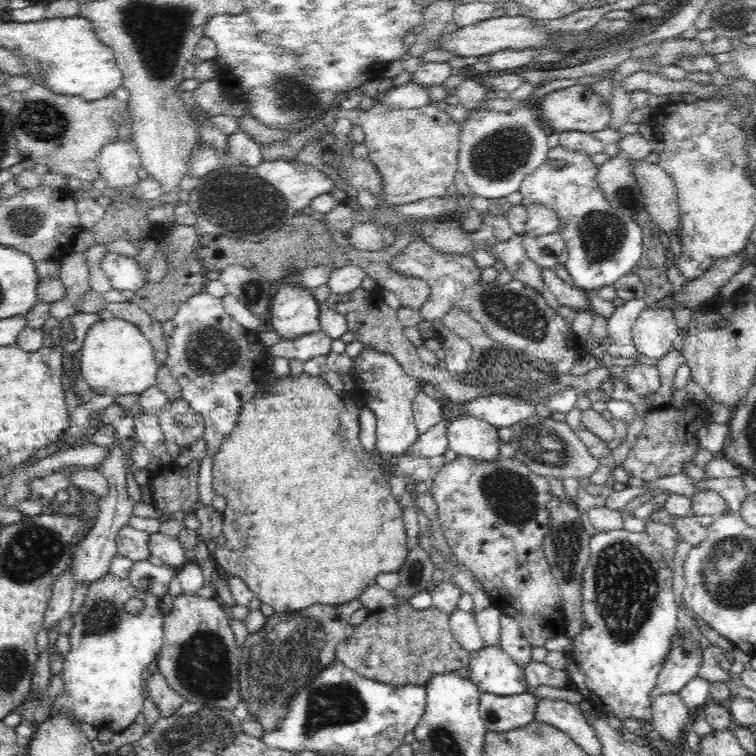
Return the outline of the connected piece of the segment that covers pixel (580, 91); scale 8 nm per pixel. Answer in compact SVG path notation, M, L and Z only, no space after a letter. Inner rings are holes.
M574 84L560 90L553 90L542 98L540 112L542 120L560 132L591 133L608 128L610 124L610 104L608 95L598 95L590 85Z

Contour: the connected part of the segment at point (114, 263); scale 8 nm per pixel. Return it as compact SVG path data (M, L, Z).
M107 252L102 260L102 271L114 290L138 290L147 283L142 268L135 258Z

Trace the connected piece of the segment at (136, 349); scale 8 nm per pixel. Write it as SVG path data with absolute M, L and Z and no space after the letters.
M101 319L89 328L80 350L80 367L88 386L96 394L124 396L140 395L150 386L156 385L159 364L155 359L155 349L134 323L126 319Z

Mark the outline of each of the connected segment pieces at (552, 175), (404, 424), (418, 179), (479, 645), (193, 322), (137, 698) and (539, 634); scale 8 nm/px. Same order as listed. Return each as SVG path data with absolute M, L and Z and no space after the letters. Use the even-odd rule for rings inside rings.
M557 145L547 152L547 159L531 175L523 178L519 192L530 202L540 204L556 212L563 223L558 232L566 243L568 262L565 265L572 276L575 286L584 290L598 291L603 286L610 286L624 275L631 273L631 269L638 265L643 254L643 231L629 215L623 215L605 201L600 189L595 184L599 166L592 161L592 157L580 151L568 150Z
M365 348L353 359L351 395L360 399L374 413L376 419L376 448L382 454L403 456L414 446L419 438L419 429L415 425L412 402L417 391L421 390L421 381L408 376L402 365L392 356L373 352Z
M378 103L369 110L362 111L358 107L345 110L336 110L338 117L346 117L352 125L362 127L365 134L363 143L368 147L368 162L380 173L382 190L384 190L384 205L400 206L412 204L422 199L442 197L447 188L454 183L457 171L457 158L459 156L460 138L462 136L461 124L452 119L446 111L439 110L435 103L428 103L420 108L404 109L403 107L390 107Z
M457 608L449 614L449 623L453 637L463 649L475 653L483 648L485 644L473 613Z
M202 291L182 303L176 314L167 322L162 323L165 335L165 346L168 349L168 366L171 375L181 386L182 399L188 403L188 408L200 414L205 422L205 435L208 444L208 454L216 454L216 450L226 436L236 426L242 406L250 402L257 393L263 377L267 372L267 349L262 346L259 334L248 331L237 323L223 307L223 300L210 293Z
M112 573L105 574L98 582L93 582L85 594L84 603L80 611L73 616L73 627L69 633L70 649L65 655L62 669L64 690L53 703L50 714L53 717L73 718L73 721L92 724L96 729L110 730L111 732L126 731L134 723L136 716L142 712L142 702L145 697L145 682L142 673L159 655L163 645L164 613L162 613L162 598L146 591L138 590L127 578L120 578ZM140 598L146 606L144 610L134 616L124 609L126 600Z
M457 456L441 466L430 486L436 501L437 520L452 553L456 555L476 580L480 581L491 598L492 606L509 617L517 617L518 624L532 647L544 646L546 640L565 632L562 595L551 566L544 554L544 536L549 532L549 513L545 504L554 496L548 478L532 472L516 457L500 456L496 462L480 462Z

